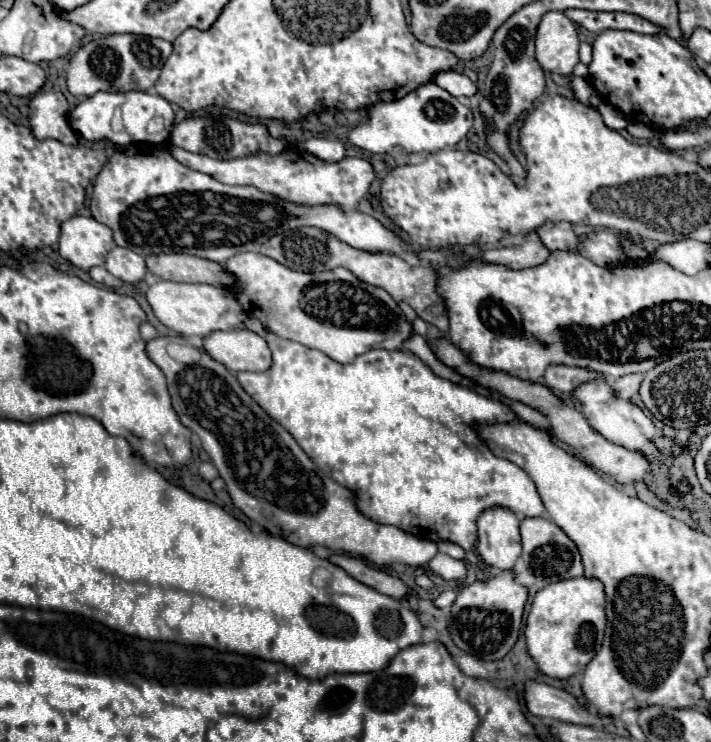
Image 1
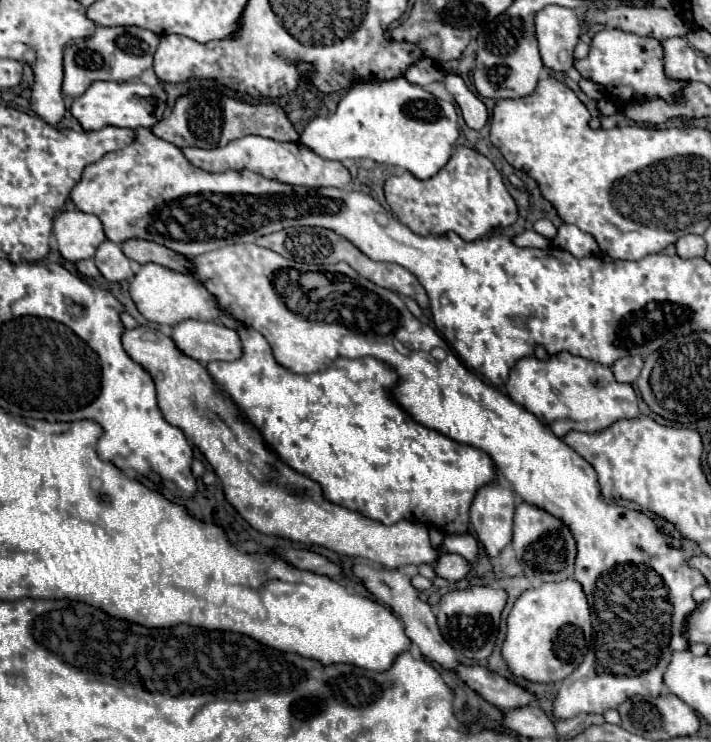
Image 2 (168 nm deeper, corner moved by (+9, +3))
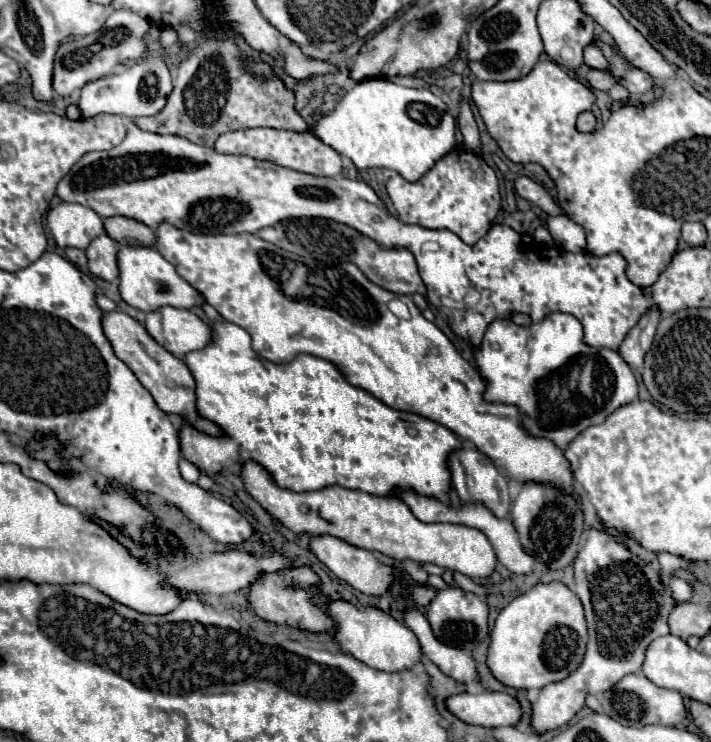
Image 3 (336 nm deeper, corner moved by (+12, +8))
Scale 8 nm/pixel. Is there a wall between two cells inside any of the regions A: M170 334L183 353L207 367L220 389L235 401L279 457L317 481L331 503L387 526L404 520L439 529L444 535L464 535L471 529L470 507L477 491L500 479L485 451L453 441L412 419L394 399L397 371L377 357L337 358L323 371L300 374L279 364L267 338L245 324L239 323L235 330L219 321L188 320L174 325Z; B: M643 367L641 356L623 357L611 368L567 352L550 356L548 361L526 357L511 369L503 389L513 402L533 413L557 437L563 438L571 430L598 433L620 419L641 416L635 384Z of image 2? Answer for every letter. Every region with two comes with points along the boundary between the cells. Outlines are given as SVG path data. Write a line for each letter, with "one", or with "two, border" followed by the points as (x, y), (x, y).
A: two, border (236, 330), (242, 343), (242, 355), (236, 360), (212, 360), (206, 366)
B: two, border (610, 368), (612, 375), (620, 383), (628, 383), (634, 386)

